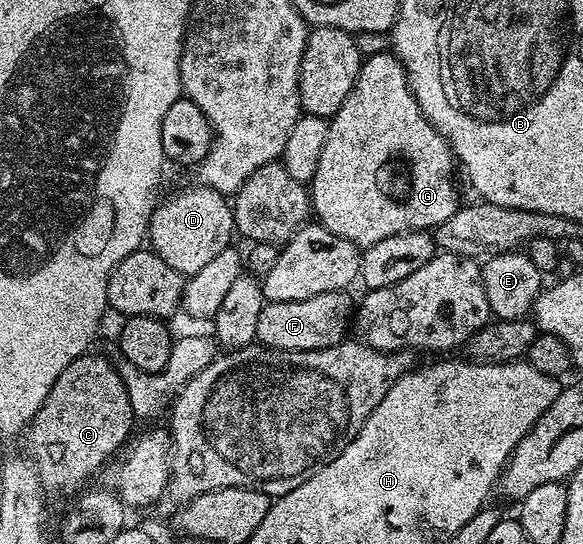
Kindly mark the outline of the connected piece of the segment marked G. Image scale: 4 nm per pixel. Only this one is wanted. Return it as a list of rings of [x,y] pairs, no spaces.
[[[391,51],[373,54],[364,60],[363,65],[359,68],[357,83],[353,83],[353,91],[349,91],[345,103],[341,103],[335,116],[330,118],[329,139],[325,139],[325,147],[321,147],[321,159],[317,163],[317,175],[313,175],[313,179],[309,183],[311,208],[318,224],[324,225],[333,235],[337,235],[341,239],[349,239],[349,243],[360,247],[381,243],[381,239],[389,239],[393,235],[431,231],[435,226],[445,223],[460,209],[461,200],[459,200],[458,191],[455,190],[455,169],[457,173],[455,155],[447,145],[447,141],[425,119],[425,115],[413,95],[411,85],[407,82],[407,73],[404,71],[402,63],[396,59],[394,52]]]

